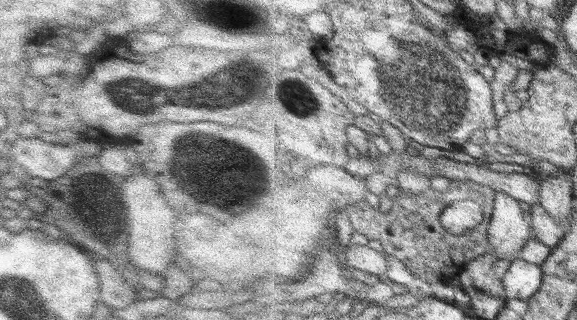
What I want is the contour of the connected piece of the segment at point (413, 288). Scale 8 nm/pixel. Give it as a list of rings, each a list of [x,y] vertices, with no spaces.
[[[387,256],[390,263],[389,272],[387,273],[388,281],[399,289],[419,298],[435,296],[433,286],[431,286],[429,280],[415,274],[409,266],[406,266],[395,256]]]

